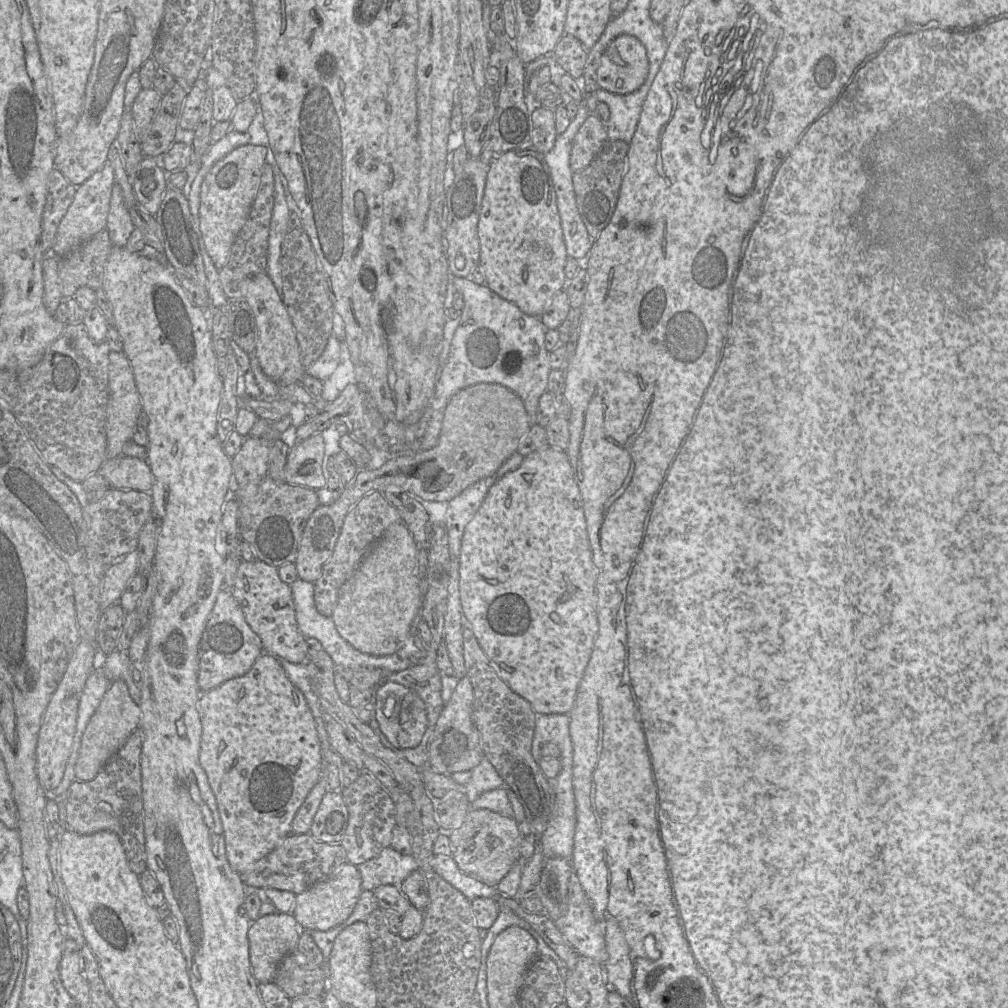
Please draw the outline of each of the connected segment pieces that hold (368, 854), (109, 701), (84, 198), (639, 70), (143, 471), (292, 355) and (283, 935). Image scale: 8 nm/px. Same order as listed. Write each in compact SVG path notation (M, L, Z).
M367 770L360 771L356 781L341 788L348 810L348 825L341 840L347 861L359 866L378 856L391 845L392 832L396 824L396 807L388 790Z
M114 680L91 717L82 736L75 764L75 777L80 781L95 778L107 761L115 755L129 736L140 726L141 708L129 695L123 680Z
M107 158L98 171L77 187L74 200L58 226L55 241L50 250L51 254L59 259L63 258L95 234L106 229L114 184L114 169Z
M618 36L605 50L597 70L599 88L615 94L630 94L645 82L649 61L644 45L634 36Z
M121 455L107 459L98 471L114 489L151 492L154 476L147 461Z
M267 272L258 274L250 280L245 300L255 315L258 327L259 336L254 356L262 372L279 386L300 383L300 378L306 369L301 363L296 332L286 307Z
M280 913L259 916L251 921L248 930L249 956L253 976L258 983L274 982L280 962L297 946L304 929L291 913Z

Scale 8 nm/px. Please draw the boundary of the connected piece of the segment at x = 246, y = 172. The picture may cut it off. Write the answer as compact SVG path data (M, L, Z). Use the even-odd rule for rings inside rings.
M246 144L216 162L206 174L200 192L200 231L208 255L220 271L228 262L232 246L245 225L257 195L268 149Z

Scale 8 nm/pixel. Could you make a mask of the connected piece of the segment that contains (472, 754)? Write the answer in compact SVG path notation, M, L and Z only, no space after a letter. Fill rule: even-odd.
M458 677L457 686L437 720L429 747L428 767L445 775L471 771L484 758L481 736L473 720L473 687L468 677Z

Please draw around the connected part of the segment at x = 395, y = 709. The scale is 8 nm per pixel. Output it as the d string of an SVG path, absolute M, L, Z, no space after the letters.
M386 681L379 687L376 694L375 718L388 741L401 749L417 747L427 728L424 702L414 690L394 681Z

